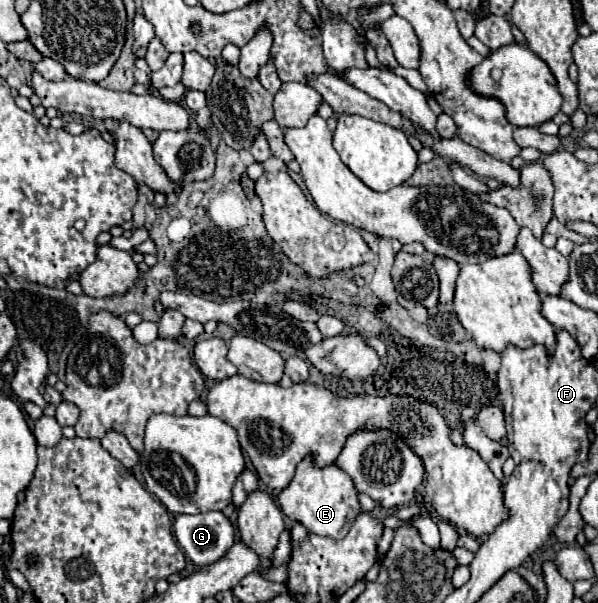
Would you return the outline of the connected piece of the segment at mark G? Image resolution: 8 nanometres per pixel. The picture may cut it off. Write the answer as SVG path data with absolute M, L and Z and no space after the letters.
M220 511L178 515L174 521L174 535L182 551L198 567L218 561L234 545L234 527Z

